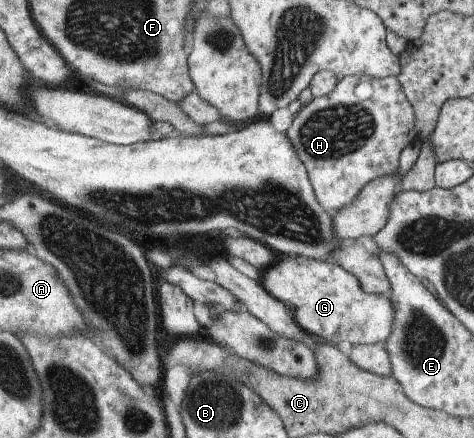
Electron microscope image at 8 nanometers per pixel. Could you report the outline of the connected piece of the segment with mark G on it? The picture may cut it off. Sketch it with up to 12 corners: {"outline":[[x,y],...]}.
{"outline":[[279,256],[264,290],[328,345],[381,344],[390,300],[328,259]]}

